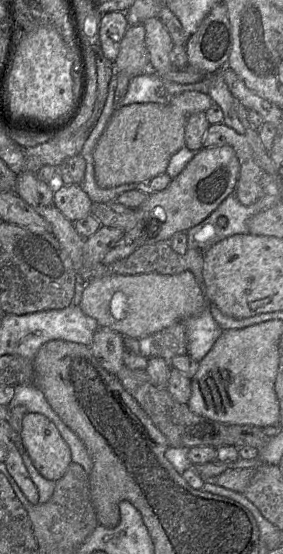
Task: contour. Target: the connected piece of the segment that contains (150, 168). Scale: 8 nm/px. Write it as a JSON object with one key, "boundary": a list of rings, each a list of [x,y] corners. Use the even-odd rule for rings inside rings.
{"boundary":[[[133,103],[116,108],[92,153],[97,185],[109,189],[165,173],[172,155],[184,146],[187,118],[168,103]]]}

